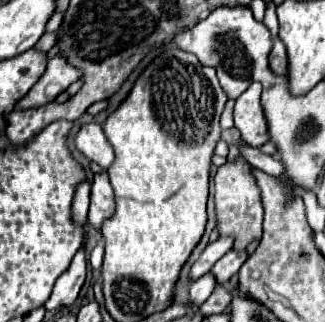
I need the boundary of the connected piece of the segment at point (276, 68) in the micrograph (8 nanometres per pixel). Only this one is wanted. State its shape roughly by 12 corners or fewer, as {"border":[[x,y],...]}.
{"border":[[273,38],[269,55],[271,71],[287,73],[287,51],[283,41]]}

